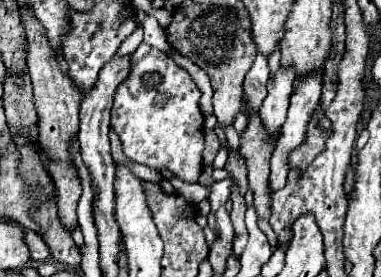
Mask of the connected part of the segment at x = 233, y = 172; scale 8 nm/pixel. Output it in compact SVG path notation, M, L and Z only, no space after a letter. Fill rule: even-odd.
M227 147L227 155L229 155L229 157L227 157L225 169L229 171L231 177L237 179L237 183L239 183L239 187L241 187L241 193L245 193L245 191L247 191L247 177L245 177L247 165L245 165L245 159L239 155L239 151L233 151L231 147Z

